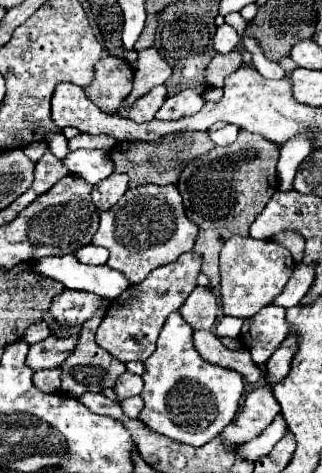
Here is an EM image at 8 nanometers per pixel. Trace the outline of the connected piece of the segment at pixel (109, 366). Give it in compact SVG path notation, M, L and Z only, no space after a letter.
M102 299L102 315L94 315L94 319L86 321L82 325L82 331L80 331L80 341L78 341L78 347L74 353L68 355L68 359L62 363L62 391L68 393L70 397L80 397L82 393L86 391L96 391L100 393L102 389L114 389L116 385L116 379L126 371L126 363L114 359L108 351L104 351L102 347L98 347L94 343L94 333L100 325L100 321L106 317L106 309L108 309L110 301L108 299Z

